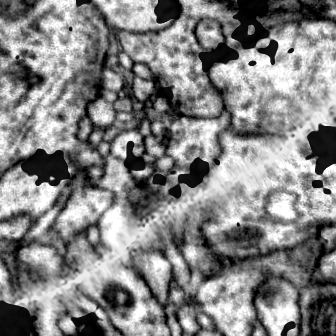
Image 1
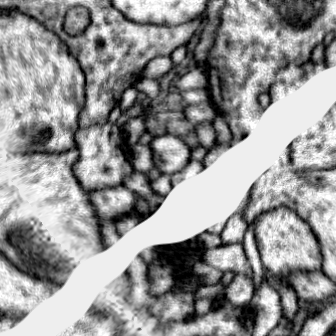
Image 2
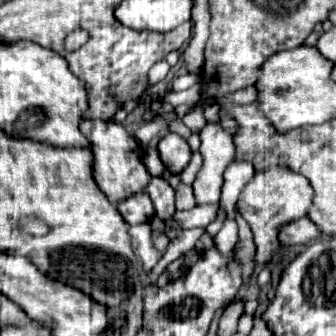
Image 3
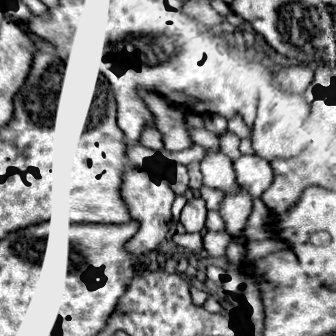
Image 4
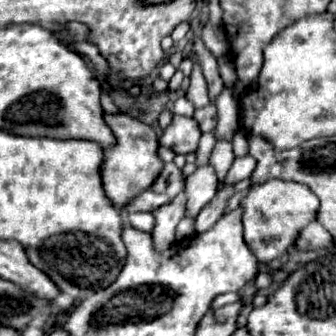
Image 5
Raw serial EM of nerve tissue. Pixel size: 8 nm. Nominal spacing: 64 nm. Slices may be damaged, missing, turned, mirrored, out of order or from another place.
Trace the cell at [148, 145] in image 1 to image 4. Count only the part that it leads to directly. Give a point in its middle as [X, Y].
[179, 201]

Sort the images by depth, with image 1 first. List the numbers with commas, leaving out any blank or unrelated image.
1, 2, 3, 4, 5

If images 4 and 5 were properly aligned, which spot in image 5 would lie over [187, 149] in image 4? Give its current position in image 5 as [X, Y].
[172, 210]

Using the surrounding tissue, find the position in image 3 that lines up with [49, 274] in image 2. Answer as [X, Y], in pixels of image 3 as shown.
[76, 278]

